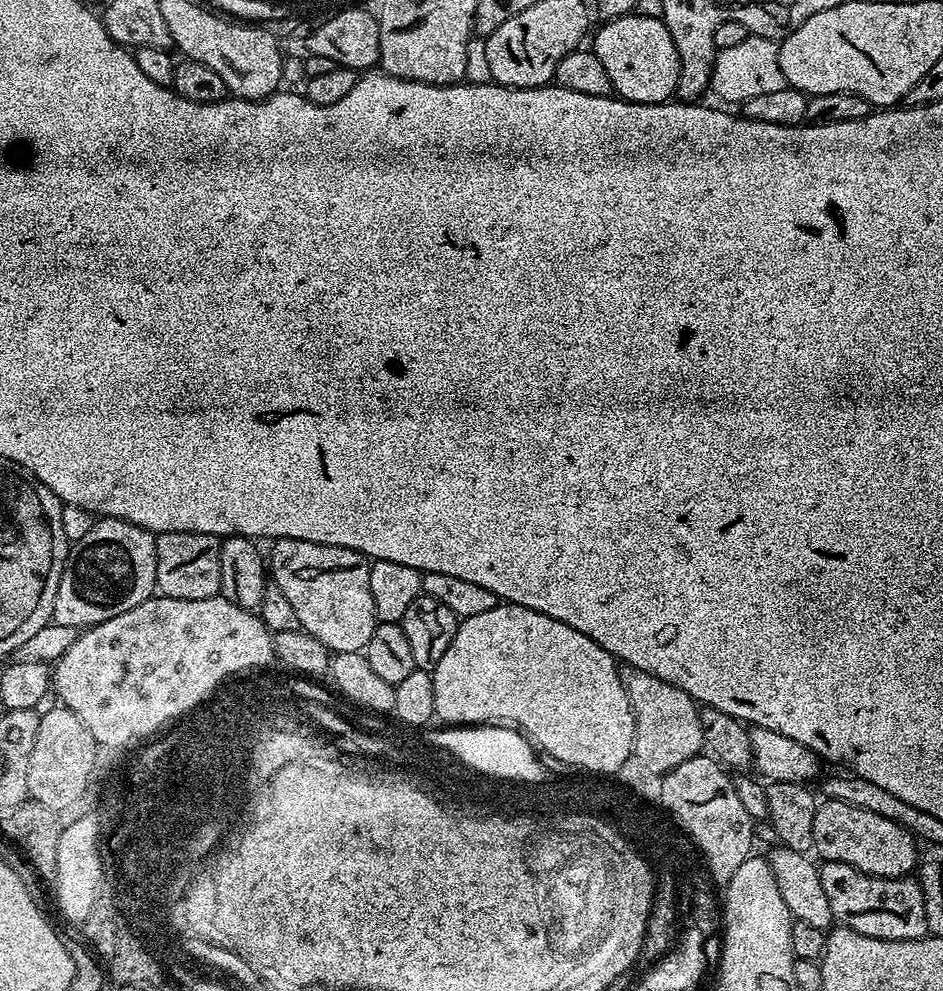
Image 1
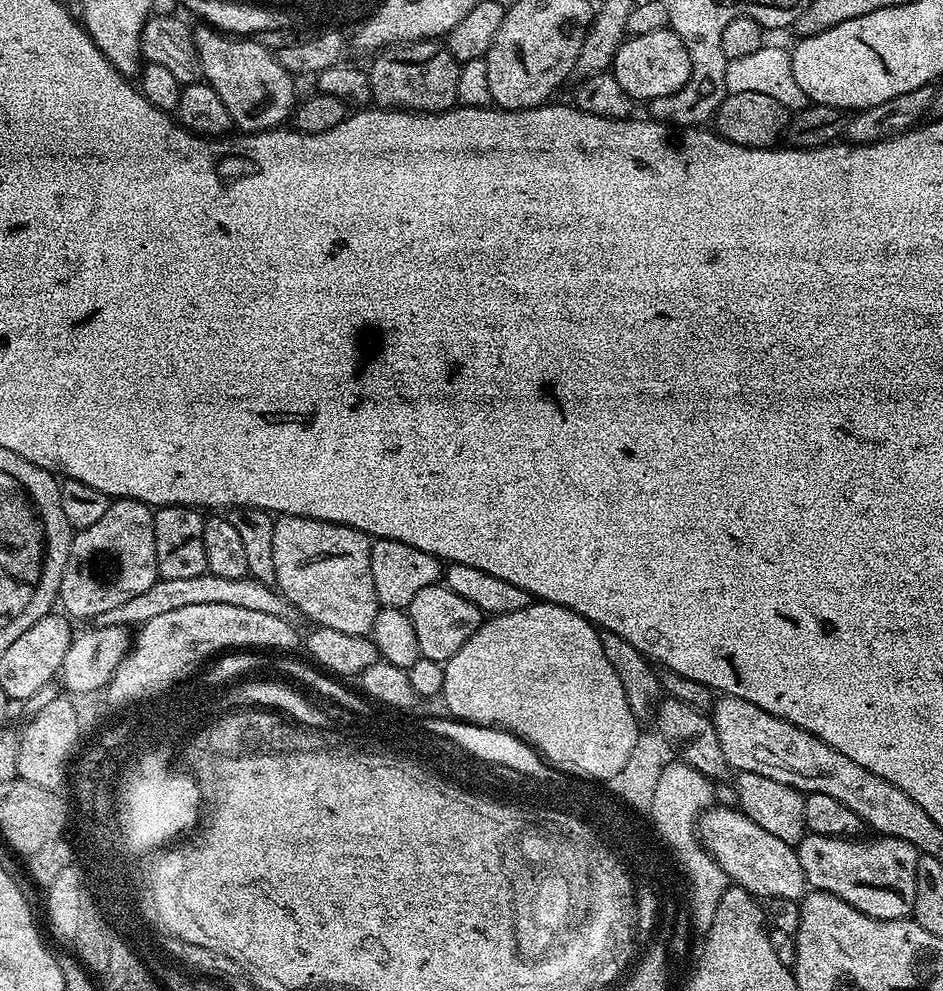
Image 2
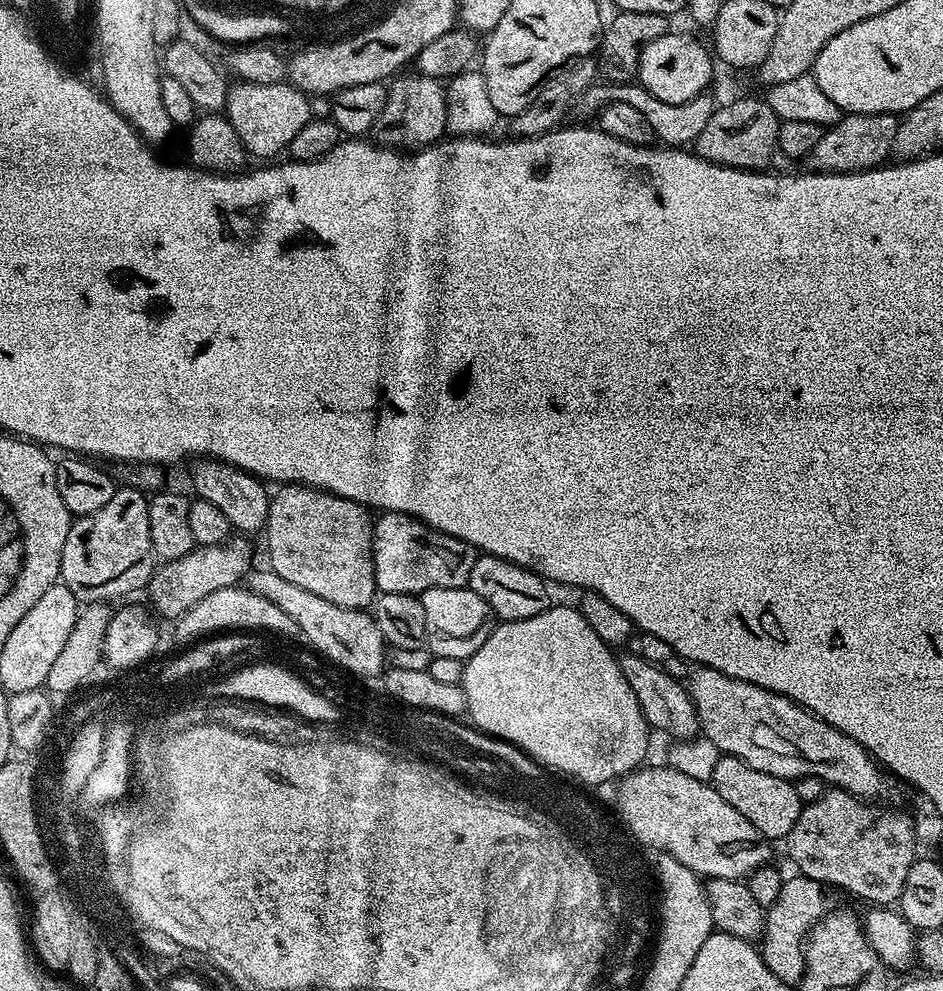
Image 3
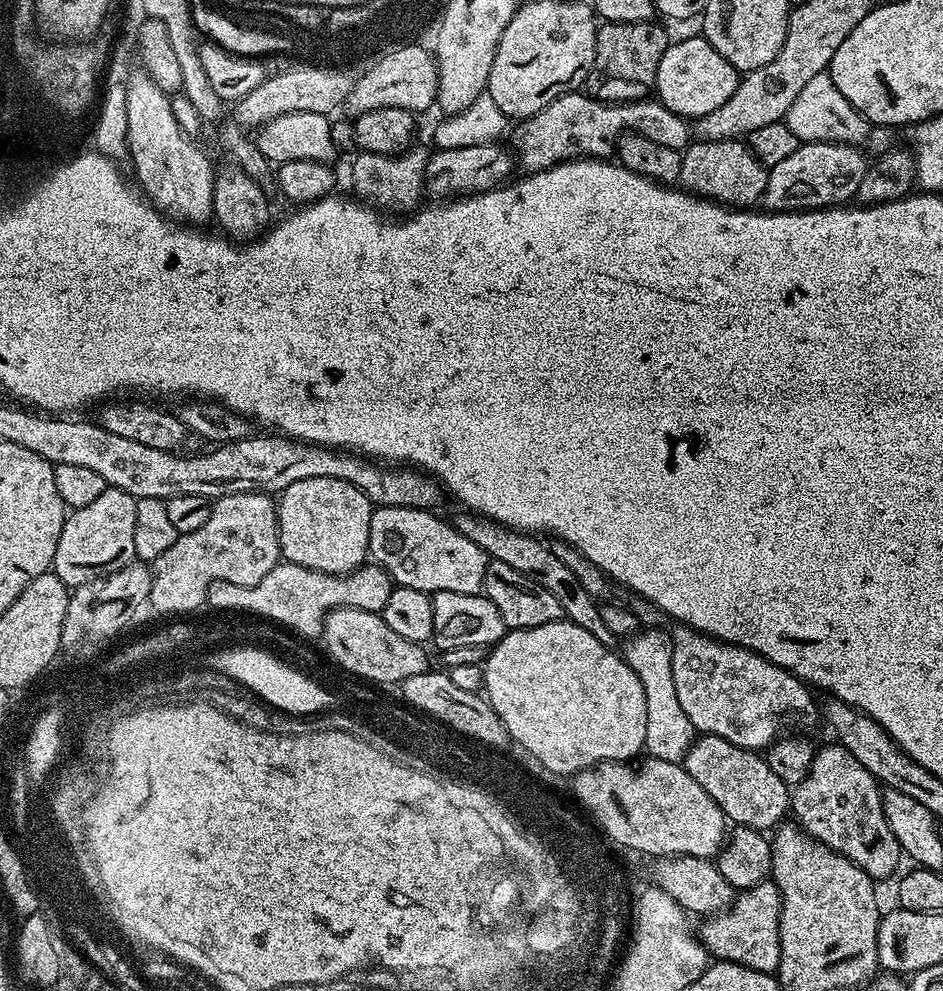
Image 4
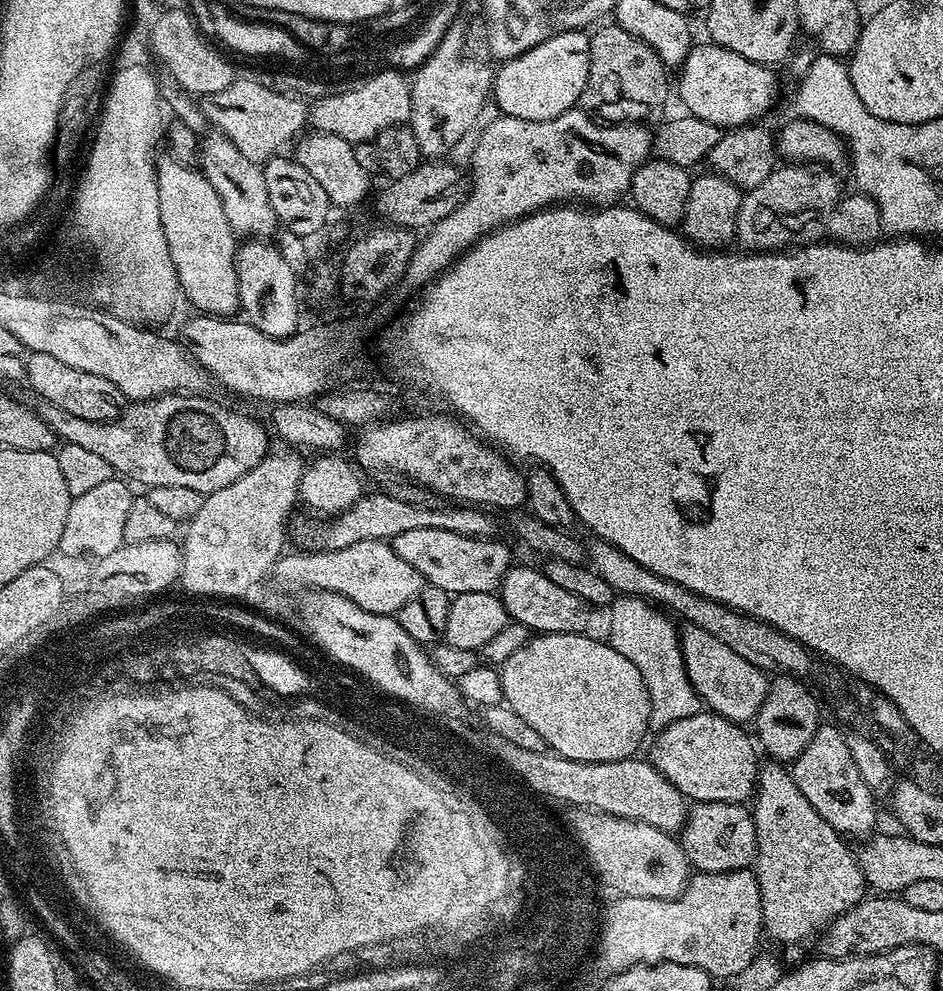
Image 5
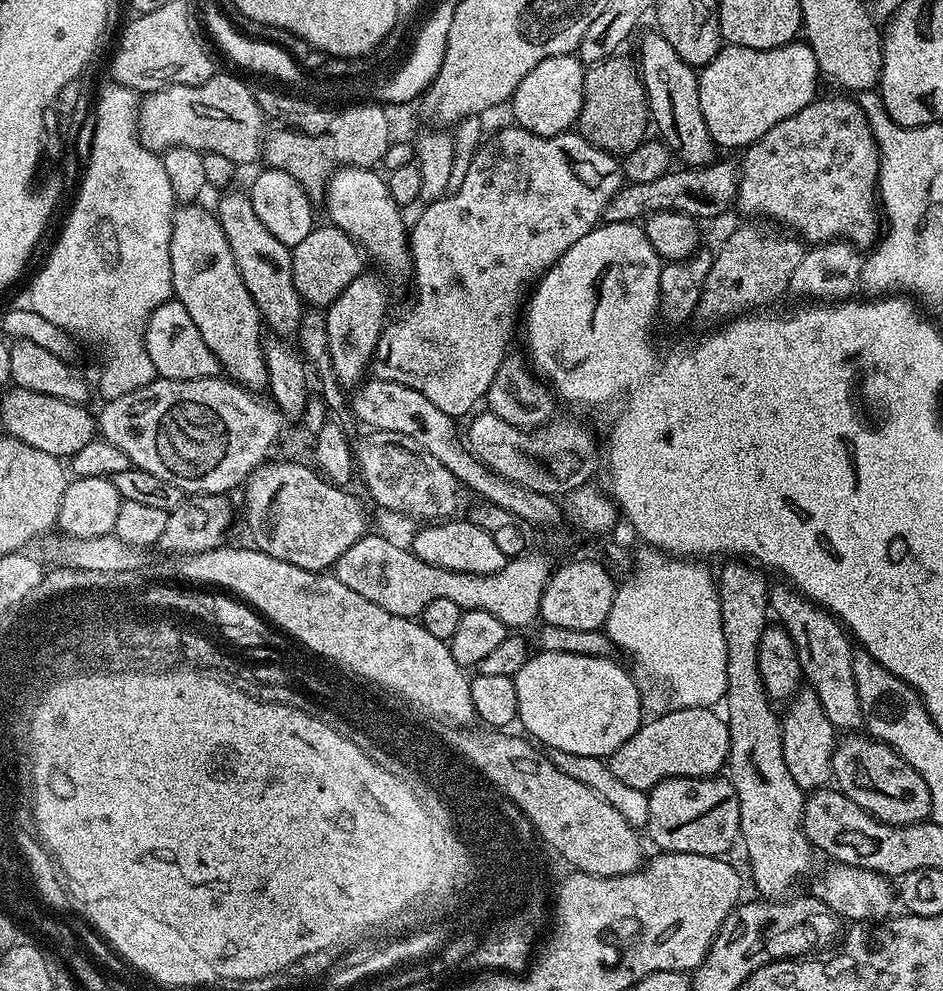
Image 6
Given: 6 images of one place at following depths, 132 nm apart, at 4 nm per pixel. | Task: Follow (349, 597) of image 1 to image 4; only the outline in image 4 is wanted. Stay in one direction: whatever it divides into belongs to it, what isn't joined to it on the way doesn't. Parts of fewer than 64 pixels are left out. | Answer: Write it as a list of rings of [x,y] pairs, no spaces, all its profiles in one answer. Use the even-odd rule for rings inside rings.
[[[302,478],[302,482],[286,486],[275,503],[280,554],[287,563],[306,566],[315,572],[346,576],[369,559],[370,518],[374,505],[357,484],[342,478]]]

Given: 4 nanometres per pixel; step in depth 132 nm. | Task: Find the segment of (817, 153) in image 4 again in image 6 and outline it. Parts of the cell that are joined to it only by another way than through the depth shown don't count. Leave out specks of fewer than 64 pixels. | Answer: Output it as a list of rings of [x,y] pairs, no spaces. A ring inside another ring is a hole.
[[[744,222],[728,236],[724,248],[715,249],[710,274],[694,313],[698,321],[715,325],[719,316],[735,318],[763,309],[771,300],[788,292],[788,283],[802,262],[806,248],[795,235],[768,222]],[[772,227],[772,228],[771,228]],[[780,231],[780,232],[779,232]],[[788,235],[788,236],[787,236]],[[800,244],[801,245],[800,245]]]

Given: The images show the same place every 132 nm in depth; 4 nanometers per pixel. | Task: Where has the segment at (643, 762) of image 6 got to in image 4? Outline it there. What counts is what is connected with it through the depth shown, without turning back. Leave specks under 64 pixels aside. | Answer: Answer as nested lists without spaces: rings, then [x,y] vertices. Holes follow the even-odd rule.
[[[700,734],[689,746],[688,752],[684,755],[682,765],[689,772],[690,777],[694,778],[699,786],[702,786],[703,790],[706,790],[710,798],[717,803],[724,812],[725,817],[733,825],[764,832],[765,830],[775,829],[789,815],[789,785],[784,784],[782,778],[778,778],[778,774],[774,774],[774,770],[770,770],[767,759],[759,751],[743,748],[742,746],[734,746],[734,742],[726,742],[726,738]]]

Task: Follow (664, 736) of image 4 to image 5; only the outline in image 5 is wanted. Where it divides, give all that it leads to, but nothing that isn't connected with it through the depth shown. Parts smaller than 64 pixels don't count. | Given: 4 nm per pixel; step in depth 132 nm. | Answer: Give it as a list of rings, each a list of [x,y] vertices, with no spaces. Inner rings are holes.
[[[617,595],[607,612],[607,643],[618,650],[622,658],[630,658],[630,662],[638,666],[638,674],[642,674],[648,687],[651,727],[659,730],[678,722],[678,718],[690,718],[701,711],[701,698],[692,688],[684,668],[681,633],[667,620],[669,617],[659,607],[637,596]]]

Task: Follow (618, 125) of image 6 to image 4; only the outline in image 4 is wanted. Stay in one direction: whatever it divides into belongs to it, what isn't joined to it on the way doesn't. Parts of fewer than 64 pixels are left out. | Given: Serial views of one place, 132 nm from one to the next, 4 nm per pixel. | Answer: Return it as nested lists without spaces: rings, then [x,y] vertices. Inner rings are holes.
[[[654,20],[642,23],[604,22],[597,27],[596,57],[586,81],[589,96],[608,104],[628,104],[653,95],[658,62],[670,43],[667,32],[656,23]]]

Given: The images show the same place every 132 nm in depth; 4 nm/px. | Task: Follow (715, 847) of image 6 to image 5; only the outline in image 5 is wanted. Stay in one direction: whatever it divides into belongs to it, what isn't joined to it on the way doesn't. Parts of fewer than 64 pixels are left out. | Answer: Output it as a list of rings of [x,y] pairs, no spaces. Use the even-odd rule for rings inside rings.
[[[696,802],[687,809],[684,825],[678,832],[680,845],[694,865],[697,873],[733,872],[743,868],[751,869],[756,858],[756,827],[751,811],[744,804],[730,802]]]

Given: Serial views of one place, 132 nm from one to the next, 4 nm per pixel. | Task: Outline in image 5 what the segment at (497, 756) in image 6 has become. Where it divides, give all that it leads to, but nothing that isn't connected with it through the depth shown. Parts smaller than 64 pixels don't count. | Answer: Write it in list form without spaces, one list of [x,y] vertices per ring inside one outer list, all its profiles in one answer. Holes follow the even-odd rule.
[[[590,808],[575,814],[575,820],[574,830],[578,830],[582,838],[587,863],[600,880],[615,885],[621,896],[673,900],[684,894],[690,883],[690,861],[675,835],[644,821],[628,820]]]

